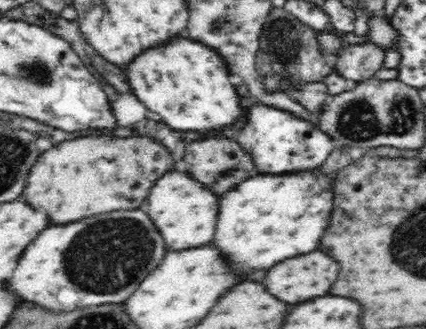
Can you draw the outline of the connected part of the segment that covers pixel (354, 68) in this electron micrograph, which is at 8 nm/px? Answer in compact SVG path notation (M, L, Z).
M368 41L363 44L346 45L333 55L336 65L332 71L351 81L363 82L383 68L385 49Z

